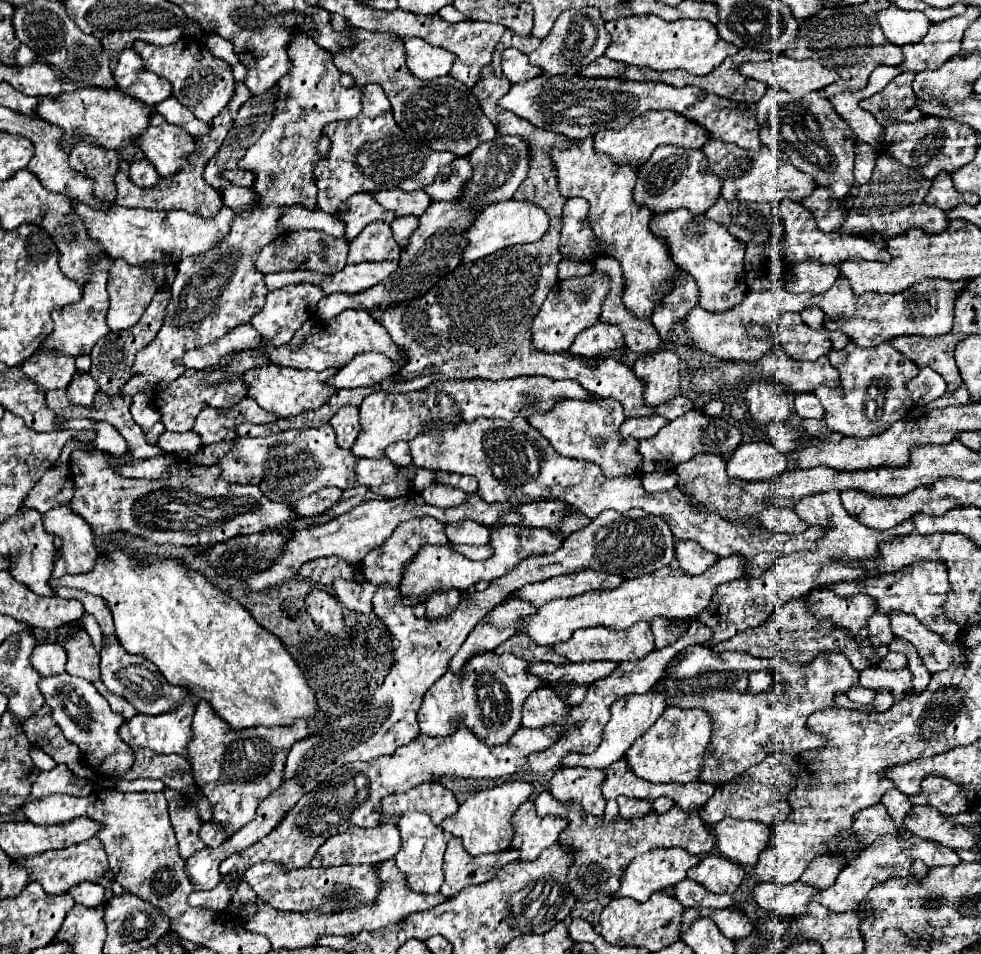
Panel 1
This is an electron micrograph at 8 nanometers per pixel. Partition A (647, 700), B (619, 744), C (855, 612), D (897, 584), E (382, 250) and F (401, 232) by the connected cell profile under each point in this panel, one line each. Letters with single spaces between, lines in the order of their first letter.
A B
C
D
E
F

